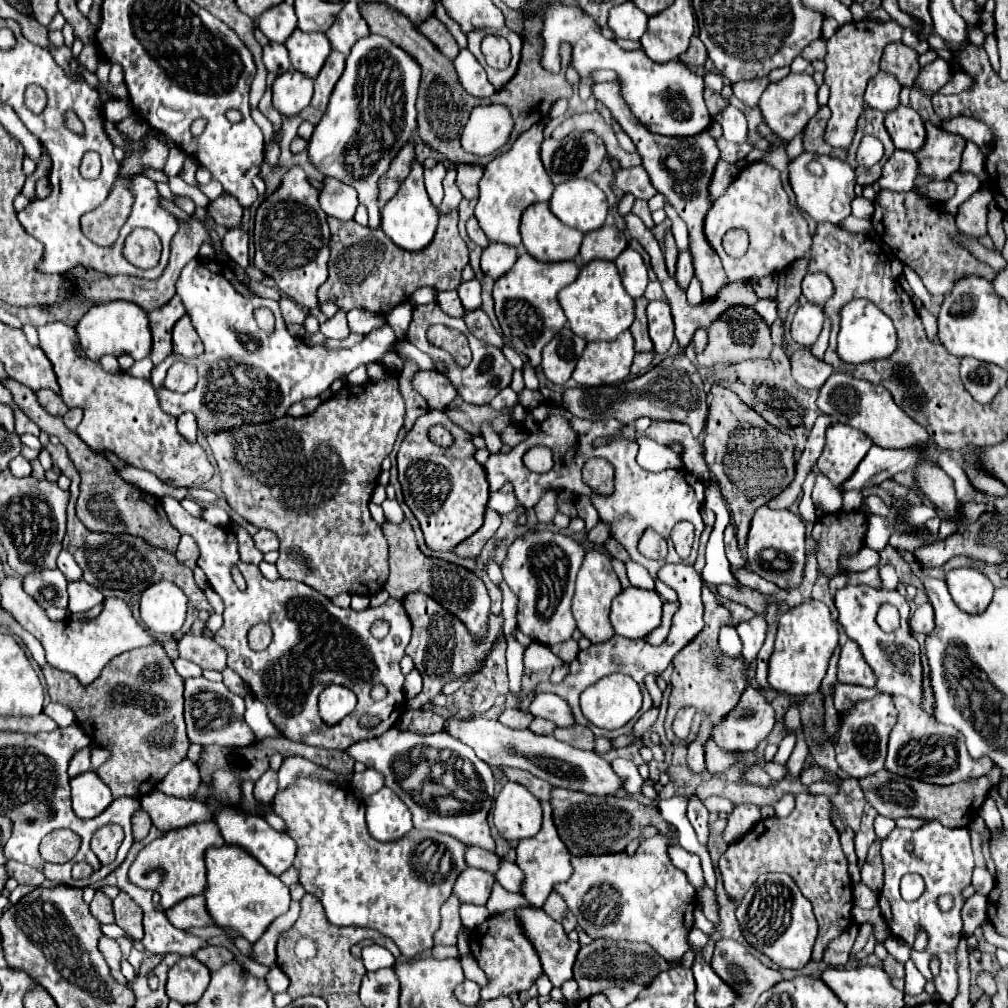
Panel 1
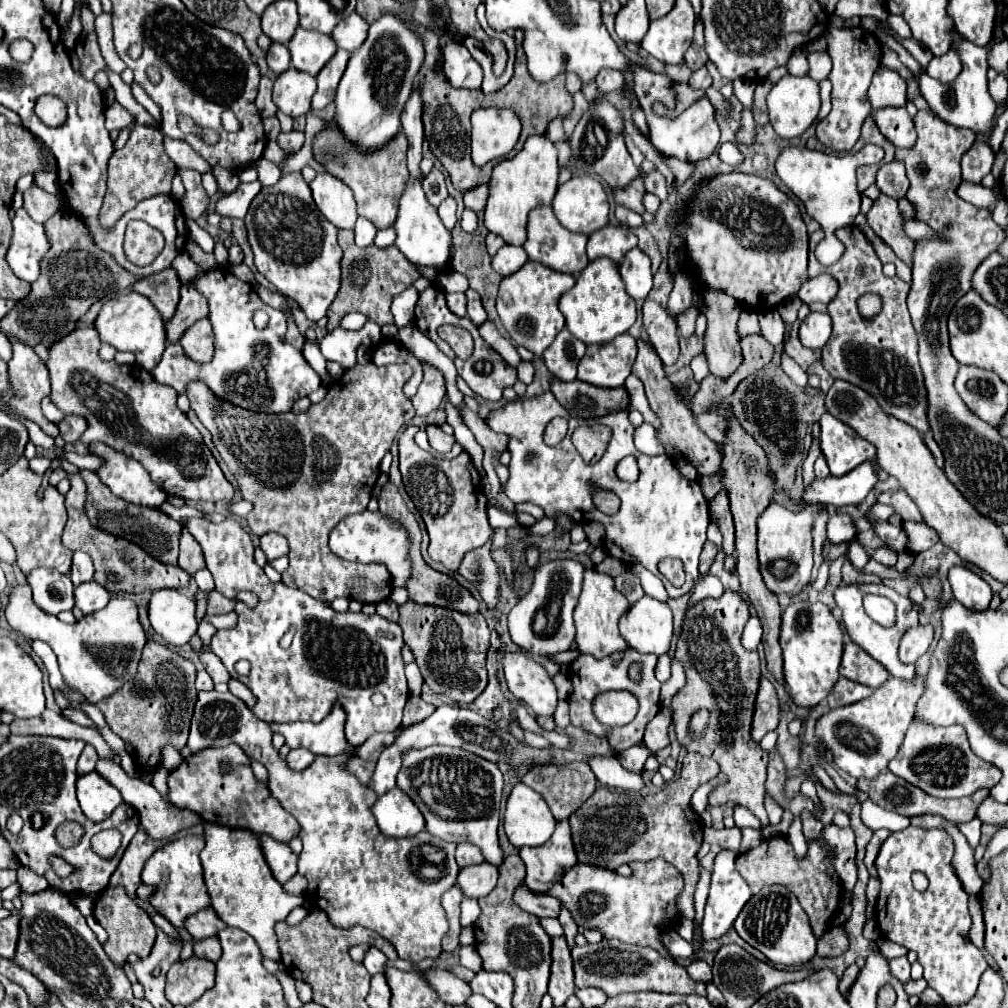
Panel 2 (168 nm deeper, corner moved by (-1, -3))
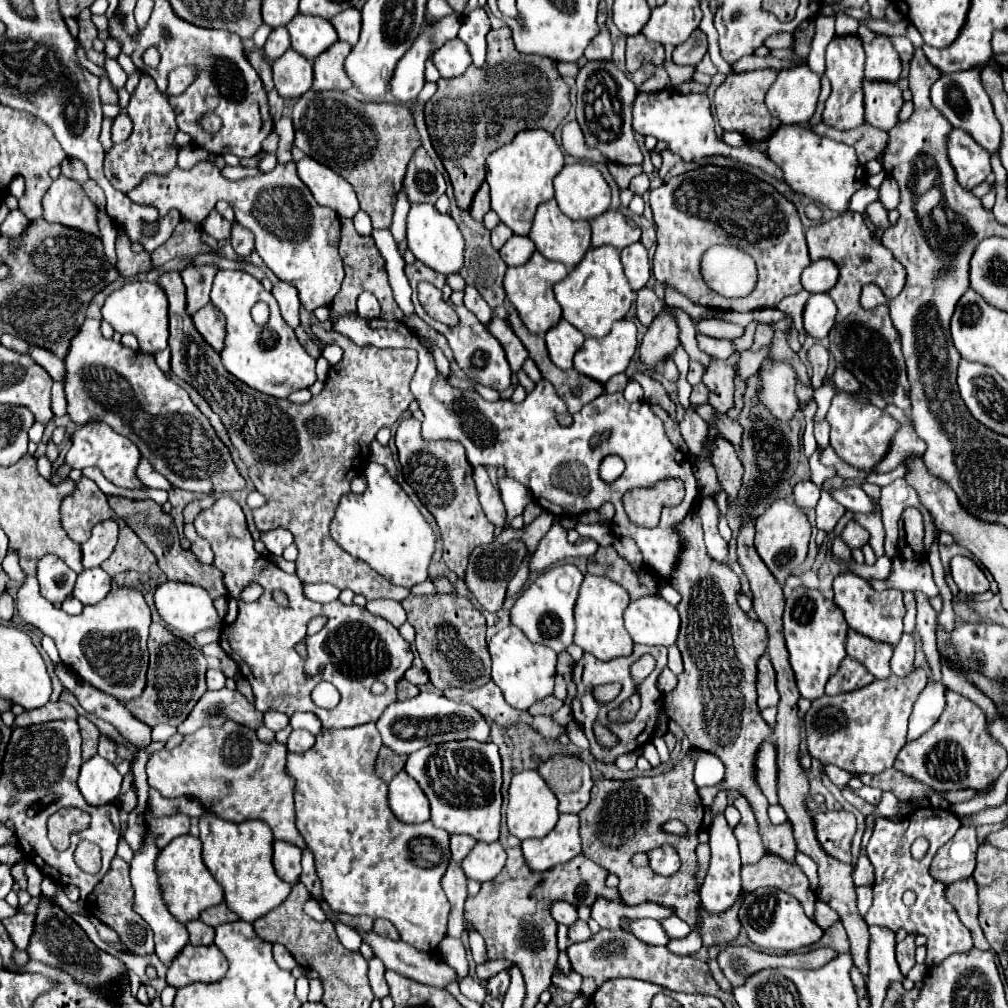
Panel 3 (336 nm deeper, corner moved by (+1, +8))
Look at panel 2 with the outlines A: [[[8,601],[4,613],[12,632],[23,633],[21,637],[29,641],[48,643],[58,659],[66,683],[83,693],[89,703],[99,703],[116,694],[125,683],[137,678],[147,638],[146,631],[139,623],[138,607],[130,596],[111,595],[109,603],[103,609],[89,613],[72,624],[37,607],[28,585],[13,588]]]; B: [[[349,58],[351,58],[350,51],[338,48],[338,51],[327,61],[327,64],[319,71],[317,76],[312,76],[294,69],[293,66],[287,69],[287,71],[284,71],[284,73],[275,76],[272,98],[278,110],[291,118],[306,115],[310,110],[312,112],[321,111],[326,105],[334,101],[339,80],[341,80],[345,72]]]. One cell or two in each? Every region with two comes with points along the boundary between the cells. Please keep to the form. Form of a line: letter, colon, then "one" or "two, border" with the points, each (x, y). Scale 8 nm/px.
A: one
B: two, border (316, 76), (317, 85), (311, 98), (311, 109)

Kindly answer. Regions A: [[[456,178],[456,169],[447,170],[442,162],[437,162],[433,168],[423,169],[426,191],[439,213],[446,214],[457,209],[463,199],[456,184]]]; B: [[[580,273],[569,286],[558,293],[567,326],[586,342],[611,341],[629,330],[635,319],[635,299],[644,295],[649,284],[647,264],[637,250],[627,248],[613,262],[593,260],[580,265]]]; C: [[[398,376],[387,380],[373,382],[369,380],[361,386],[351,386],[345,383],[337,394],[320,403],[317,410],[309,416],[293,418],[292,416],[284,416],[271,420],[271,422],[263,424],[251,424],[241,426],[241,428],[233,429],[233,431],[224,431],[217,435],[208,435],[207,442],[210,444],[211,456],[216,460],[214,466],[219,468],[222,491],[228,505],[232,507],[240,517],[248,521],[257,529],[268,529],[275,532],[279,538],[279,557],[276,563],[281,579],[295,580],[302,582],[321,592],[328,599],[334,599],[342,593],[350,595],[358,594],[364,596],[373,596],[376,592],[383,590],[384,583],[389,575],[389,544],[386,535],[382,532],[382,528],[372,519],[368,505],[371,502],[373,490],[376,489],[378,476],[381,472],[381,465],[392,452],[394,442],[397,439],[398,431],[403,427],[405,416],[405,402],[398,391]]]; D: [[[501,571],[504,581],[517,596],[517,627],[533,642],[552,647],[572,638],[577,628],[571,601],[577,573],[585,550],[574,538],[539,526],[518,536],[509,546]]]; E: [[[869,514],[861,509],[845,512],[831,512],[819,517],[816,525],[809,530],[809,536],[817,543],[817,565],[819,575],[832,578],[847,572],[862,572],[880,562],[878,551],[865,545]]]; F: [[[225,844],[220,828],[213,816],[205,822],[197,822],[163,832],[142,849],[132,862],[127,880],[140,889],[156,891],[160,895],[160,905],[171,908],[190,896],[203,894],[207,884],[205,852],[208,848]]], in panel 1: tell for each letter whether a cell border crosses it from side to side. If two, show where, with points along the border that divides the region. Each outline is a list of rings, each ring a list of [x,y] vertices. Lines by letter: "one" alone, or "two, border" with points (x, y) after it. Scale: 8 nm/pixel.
A: two, border (447, 170), (442, 180), (443, 195), (437, 206), (438, 208)
B: two, border (613, 261), (623, 288), (634, 299)
C: one
D: one
E: two, border (864, 544), (856, 553), (844, 555), (839, 560), (839, 563), (847, 571)
F: one

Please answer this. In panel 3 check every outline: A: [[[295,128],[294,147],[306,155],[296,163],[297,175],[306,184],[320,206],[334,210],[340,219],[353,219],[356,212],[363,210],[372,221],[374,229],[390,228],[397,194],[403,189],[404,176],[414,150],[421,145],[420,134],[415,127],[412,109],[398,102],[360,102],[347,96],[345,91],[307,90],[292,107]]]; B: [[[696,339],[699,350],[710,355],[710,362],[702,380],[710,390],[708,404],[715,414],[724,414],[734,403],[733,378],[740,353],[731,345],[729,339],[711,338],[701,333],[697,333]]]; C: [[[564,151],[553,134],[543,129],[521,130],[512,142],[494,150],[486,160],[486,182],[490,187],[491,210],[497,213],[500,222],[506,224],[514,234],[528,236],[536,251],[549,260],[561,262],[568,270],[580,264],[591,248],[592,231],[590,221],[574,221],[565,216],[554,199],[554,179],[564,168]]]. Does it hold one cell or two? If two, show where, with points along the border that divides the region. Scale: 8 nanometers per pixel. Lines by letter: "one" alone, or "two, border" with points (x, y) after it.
A: two, border (306, 156), (313, 157), (340, 175), (352, 187), (360, 209)
B: two, border (736, 351), (727, 358), (710, 357)
C: two, border (553, 199), (542, 202), (536, 208), (528, 235)

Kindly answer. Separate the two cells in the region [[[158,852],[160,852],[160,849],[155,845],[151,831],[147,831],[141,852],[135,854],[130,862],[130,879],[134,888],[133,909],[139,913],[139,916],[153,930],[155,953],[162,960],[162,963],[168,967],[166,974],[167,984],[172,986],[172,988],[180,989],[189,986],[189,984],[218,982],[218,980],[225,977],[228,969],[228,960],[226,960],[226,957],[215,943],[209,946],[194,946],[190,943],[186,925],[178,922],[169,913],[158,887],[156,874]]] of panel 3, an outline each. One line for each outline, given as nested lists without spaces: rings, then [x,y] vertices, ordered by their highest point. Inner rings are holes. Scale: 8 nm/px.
[[[147,831],[145,835],[145,843],[141,852],[135,854],[130,862],[130,879],[134,888],[134,904],[133,909],[139,913],[139,916],[149,924],[154,933],[155,953],[162,960],[162,963],[170,966],[172,960],[183,950],[184,946],[190,943],[187,927],[181,922],[178,922],[175,917],[169,913],[165,902],[161,897],[158,887],[156,874],[156,859],[160,849],[155,845],[151,831]]]
[[[188,943],[168,967],[168,986],[180,989],[189,984],[215,983],[225,977],[228,960],[215,943],[194,946]]]

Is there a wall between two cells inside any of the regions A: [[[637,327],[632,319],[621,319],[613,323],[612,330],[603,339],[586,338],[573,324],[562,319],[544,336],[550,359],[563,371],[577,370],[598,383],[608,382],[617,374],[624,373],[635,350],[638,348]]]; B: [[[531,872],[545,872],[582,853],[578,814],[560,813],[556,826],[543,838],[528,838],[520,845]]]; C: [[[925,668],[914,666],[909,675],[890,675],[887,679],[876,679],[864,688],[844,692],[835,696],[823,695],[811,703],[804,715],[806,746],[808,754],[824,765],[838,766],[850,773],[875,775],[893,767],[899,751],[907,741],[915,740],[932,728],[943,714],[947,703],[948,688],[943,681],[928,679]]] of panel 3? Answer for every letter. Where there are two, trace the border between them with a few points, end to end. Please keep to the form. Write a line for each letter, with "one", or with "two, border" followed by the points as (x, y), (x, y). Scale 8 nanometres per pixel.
A: two, border (586, 338), (573, 356), (574, 368)
B: one
C: two, border (928, 679), (908, 715), (907, 740)

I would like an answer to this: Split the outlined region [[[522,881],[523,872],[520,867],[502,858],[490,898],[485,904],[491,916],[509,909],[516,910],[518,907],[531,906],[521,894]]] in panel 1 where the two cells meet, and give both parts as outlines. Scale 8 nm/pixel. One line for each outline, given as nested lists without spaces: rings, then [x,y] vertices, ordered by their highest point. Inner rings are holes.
[[[501,859],[501,867],[495,875],[495,881],[499,882],[504,890],[511,893],[521,893],[523,872],[517,864]]]
[[[497,880],[492,887],[490,898],[488,898],[488,902],[485,904],[491,916],[509,909],[516,910],[518,907],[531,906],[521,893],[511,893],[504,890]]]

